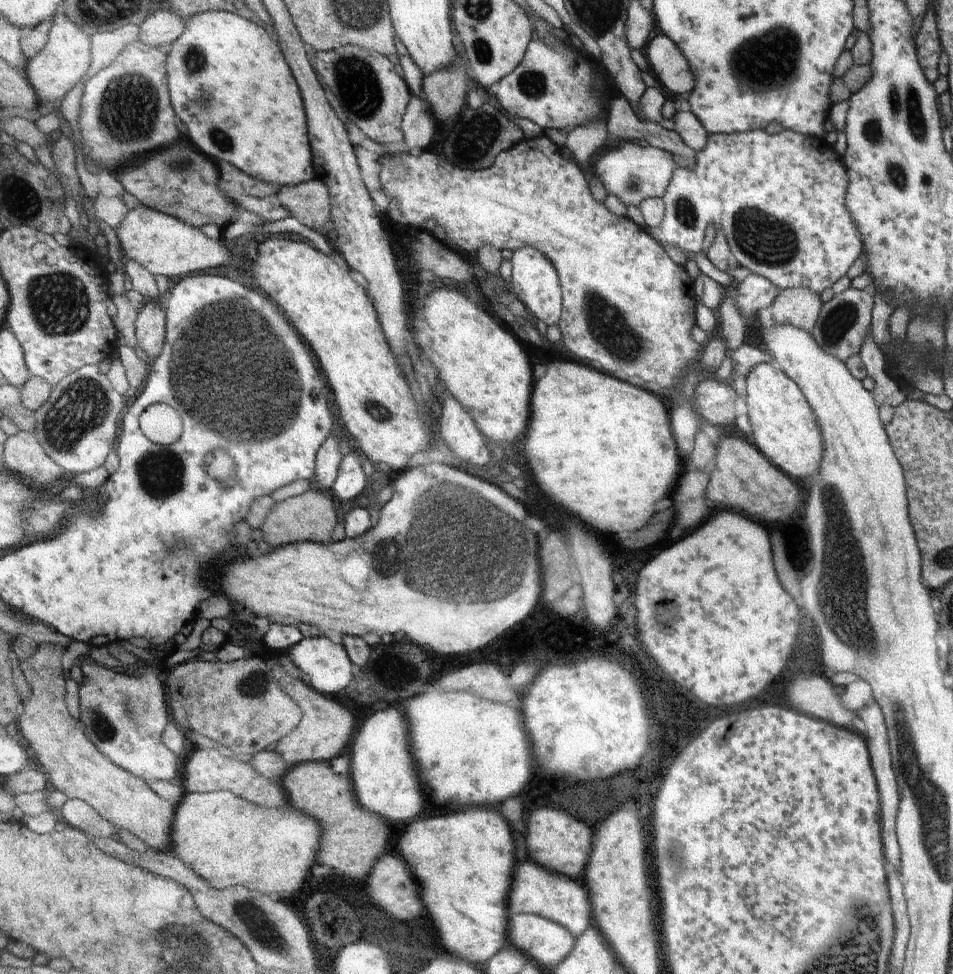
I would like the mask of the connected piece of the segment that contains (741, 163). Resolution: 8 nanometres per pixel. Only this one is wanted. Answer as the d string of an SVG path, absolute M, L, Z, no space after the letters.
M751 130L742 134L710 134L710 142L707 143L707 147L703 151L698 151L695 157L695 169L678 167L678 170L675 170L671 187L668 189L668 194L665 198L667 213L664 224L660 228L647 227L647 231L651 232L660 242L668 242L670 246L679 246L684 250L688 250L688 252L701 252L701 244L704 240L703 230L709 224L712 224L715 230L724 232L726 242L728 242L734 258L737 258L738 264L747 268L750 273L770 280L780 290L806 287L812 290L814 294L819 295L824 290L831 288L840 278L846 276L850 266L863 253L862 240L860 240L858 228L856 228L852 216L848 214L848 209L844 206L846 188L848 188L848 173L846 168L844 168L841 155L825 139L808 138L808 136L790 132L790 130L783 130L779 134L768 134L765 130Z

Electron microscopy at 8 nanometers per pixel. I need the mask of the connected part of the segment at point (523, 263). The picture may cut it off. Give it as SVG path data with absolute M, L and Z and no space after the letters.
M536 246L520 248L513 256L513 282L511 290L513 295L528 307L540 320L548 326L559 325L563 319L565 307L564 289L562 278L560 278L559 268L544 252L540 252Z

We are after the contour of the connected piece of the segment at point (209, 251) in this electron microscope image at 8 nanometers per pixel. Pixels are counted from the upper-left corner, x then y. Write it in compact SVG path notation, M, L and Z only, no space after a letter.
M140 205L131 210L122 222L118 233L126 261L142 264L154 276L183 278L190 272L210 270L210 268L232 262L231 246L224 244L224 240L221 238L210 239L210 236L206 236L200 228L194 228L180 218L146 205Z

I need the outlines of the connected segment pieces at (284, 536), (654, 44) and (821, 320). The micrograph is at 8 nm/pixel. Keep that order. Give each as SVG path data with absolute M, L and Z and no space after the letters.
M316 486L314 490L302 493L296 497L282 501L272 510L268 522L262 529L264 532L264 541L274 548L282 548L298 542L333 542L332 534L340 524L338 516L338 506L336 502L326 496L324 491Z
M658 31L645 50L651 71L658 85L679 96L689 96L696 88L696 75L683 48Z
M849 287L842 293L835 294L828 302L823 303L816 324L811 332L816 344L832 356L834 360L838 358L845 364L848 358L859 356L864 340L871 332L872 309L874 308L874 298L869 289L855 289Z

